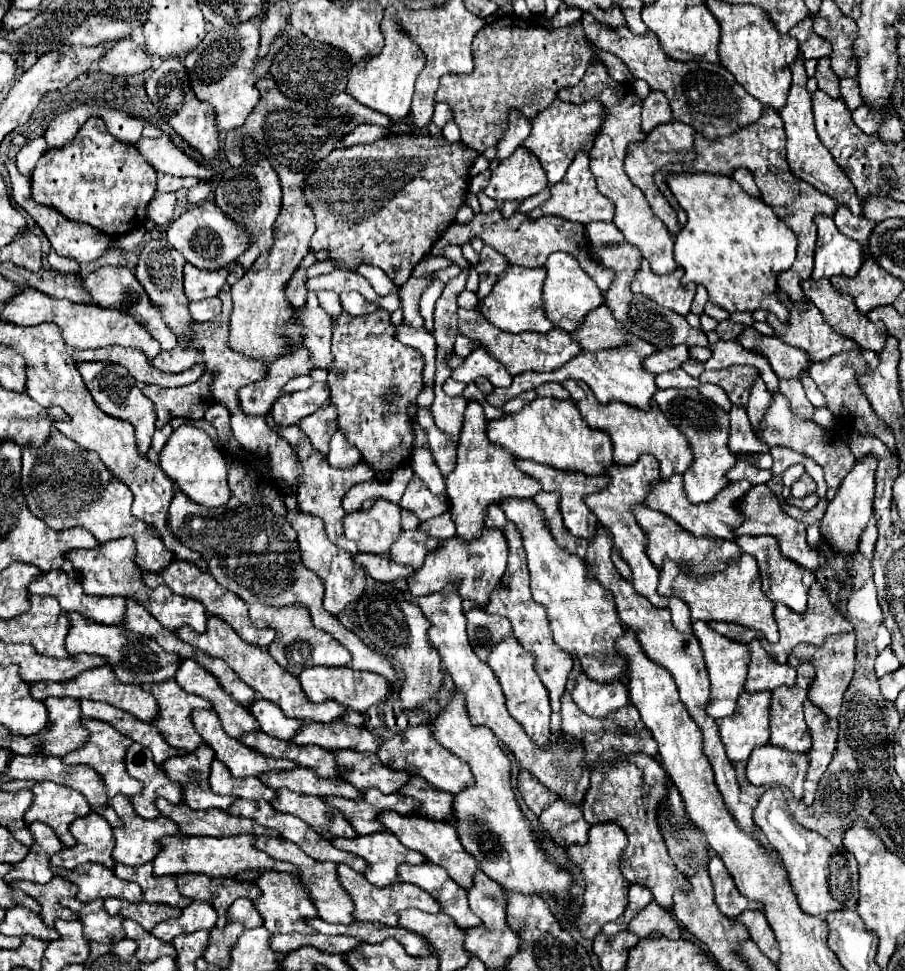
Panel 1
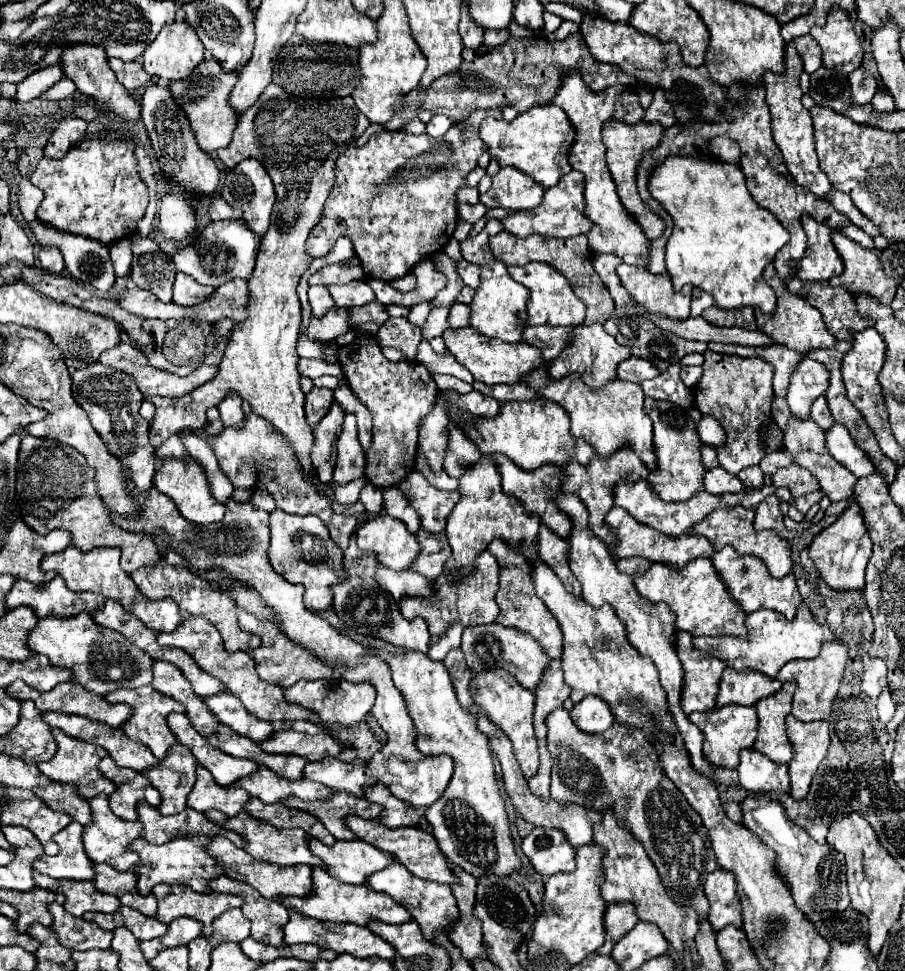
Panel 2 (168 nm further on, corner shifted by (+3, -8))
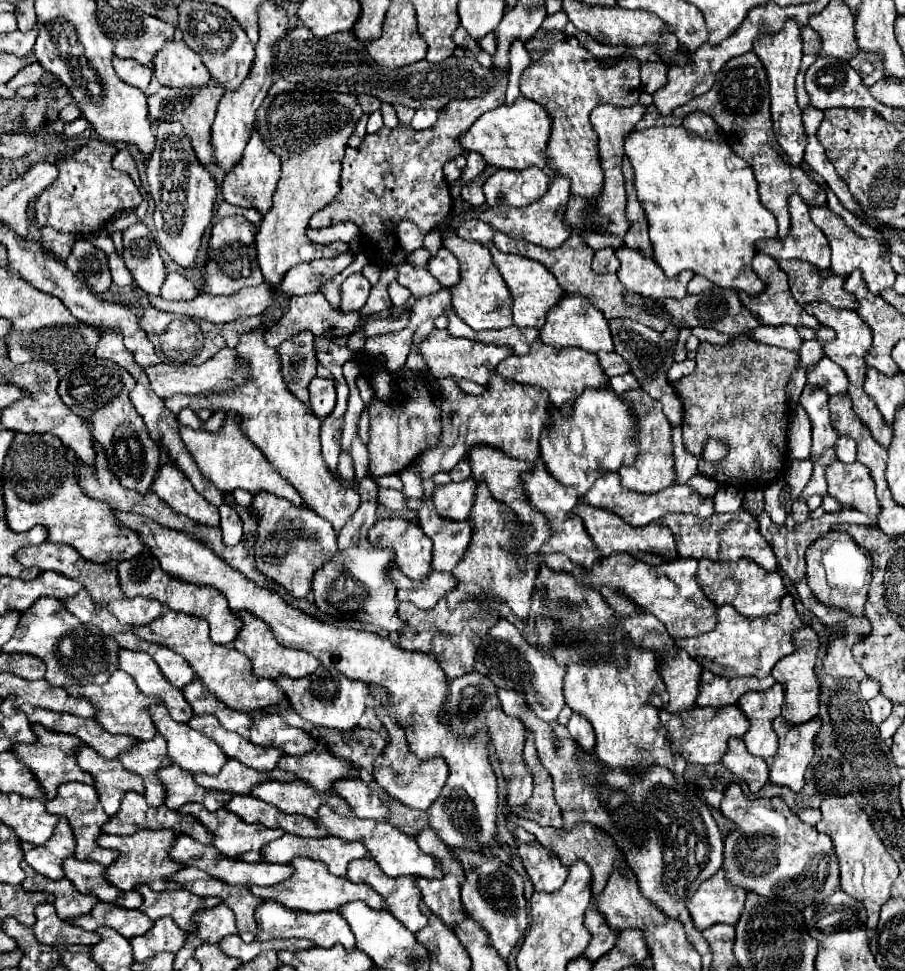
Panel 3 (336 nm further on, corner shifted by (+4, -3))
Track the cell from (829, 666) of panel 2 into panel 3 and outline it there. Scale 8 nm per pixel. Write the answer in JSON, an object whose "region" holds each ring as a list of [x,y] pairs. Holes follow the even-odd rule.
{"region":[[[802,627],[796,629],[794,635],[794,645],[796,651],[786,655],[784,659],[780,659],[774,669],[772,669],[772,677],[784,685],[784,705],[782,705],[782,717],[786,721],[790,721],[792,725],[800,725],[802,721],[810,721],[812,717],[818,715],[818,679],[814,673],[814,663],[816,663],[816,651],[818,651],[818,635],[814,629],[810,627]]]}

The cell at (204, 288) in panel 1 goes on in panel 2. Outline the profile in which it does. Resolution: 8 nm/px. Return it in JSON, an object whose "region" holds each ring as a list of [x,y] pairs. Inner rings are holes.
{"region":[[[179,272],[173,286],[173,302],[177,302],[179,306],[195,306],[205,298],[209,298],[213,292],[215,292],[213,286],[201,286],[201,284],[197,286],[195,278],[189,278],[187,274]]]}

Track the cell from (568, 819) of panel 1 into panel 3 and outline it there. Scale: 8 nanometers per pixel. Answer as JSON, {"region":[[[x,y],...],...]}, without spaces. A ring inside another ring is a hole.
{"region":[[[538,841],[532,843],[520,843],[518,845],[518,855],[522,859],[522,865],[534,883],[534,891],[544,891],[544,893],[554,893],[558,891],[568,875],[568,869],[548,853]]]}

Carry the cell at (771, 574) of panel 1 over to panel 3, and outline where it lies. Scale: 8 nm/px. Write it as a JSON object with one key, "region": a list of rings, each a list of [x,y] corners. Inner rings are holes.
{"region":[[[708,559],[698,561],[698,583],[708,597],[708,601],[716,605],[732,605],[740,615],[748,619],[766,617],[770,613],[776,613],[780,609],[780,599],[788,593],[788,589],[782,583],[782,577],[774,571],[764,571],[758,563],[752,559],[738,559],[730,563],[714,563]]]}

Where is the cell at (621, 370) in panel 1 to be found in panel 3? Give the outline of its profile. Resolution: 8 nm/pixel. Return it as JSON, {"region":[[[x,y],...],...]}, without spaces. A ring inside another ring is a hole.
{"region":[[[564,293],[562,299],[548,311],[546,317],[546,325],[540,331],[540,339],[546,345],[552,345],[556,349],[562,347],[580,347],[584,351],[600,351],[600,349],[608,349],[612,351],[612,337],[610,337],[610,329],[608,329],[608,321],[604,319],[604,315],[586,299],[586,295],[580,293]]]}

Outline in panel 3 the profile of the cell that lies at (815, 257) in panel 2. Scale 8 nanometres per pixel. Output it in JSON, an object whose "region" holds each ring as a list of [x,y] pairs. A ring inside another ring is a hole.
{"region":[[[800,195],[788,197],[790,235],[786,239],[760,239],[756,249],[774,259],[802,259],[818,269],[830,269],[830,249],[824,233],[812,223],[808,205]]]}

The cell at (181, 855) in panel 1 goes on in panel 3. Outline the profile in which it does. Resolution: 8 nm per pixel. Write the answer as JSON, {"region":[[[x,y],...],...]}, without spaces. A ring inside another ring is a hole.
{"region":[[[142,829],[142,831],[136,831],[134,835],[106,835],[106,833],[102,833],[96,839],[96,843],[104,849],[118,851],[118,859],[104,873],[106,881],[110,881],[114,887],[118,887],[122,891],[132,891],[134,885],[138,885],[138,883],[148,885],[152,891],[176,889],[178,885],[172,885],[170,881],[166,881],[168,875],[176,873],[176,869],[182,867],[182,865],[176,865],[176,861],[172,861],[168,857],[168,845],[172,845],[174,839],[176,839],[176,833],[172,833],[170,829],[156,829],[156,831]]]}

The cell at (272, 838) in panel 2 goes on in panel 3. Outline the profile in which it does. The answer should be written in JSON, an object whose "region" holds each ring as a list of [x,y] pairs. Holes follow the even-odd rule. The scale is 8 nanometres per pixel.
{"region":[[[188,803],[178,809],[178,813],[188,813],[200,821],[208,833],[214,837],[212,847],[222,853],[224,857],[238,859],[238,861],[262,861],[260,857],[260,843],[258,837],[266,837],[264,825],[250,825],[228,813],[226,809],[208,811],[202,805]]]}

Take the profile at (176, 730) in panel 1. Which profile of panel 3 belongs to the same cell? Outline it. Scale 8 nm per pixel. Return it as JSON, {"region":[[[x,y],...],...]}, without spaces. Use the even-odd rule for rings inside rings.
{"region":[[[116,671],[104,685],[74,685],[74,687],[66,687],[66,691],[72,697],[84,697],[86,701],[90,701],[96,707],[96,715],[94,715],[96,723],[108,733],[124,733],[142,741],[148,741],[156,735],[156,727],[152,725],[152,719],[148,717],[148,711],[146,711],[152,703],[156,703],[156,699],[144,697],[144,693],[140,693],[140,689],[132,685],[126,673]]]}

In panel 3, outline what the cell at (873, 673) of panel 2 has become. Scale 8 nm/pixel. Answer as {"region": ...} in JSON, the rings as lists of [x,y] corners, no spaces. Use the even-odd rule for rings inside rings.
{"region":[[[866,677],[866,679],[860,683],[860,693],[862,693],[862,697],[868,701],[868,699],[874,699],[874,697],[880,693],[880,687],[878,687],[870,677]]]}

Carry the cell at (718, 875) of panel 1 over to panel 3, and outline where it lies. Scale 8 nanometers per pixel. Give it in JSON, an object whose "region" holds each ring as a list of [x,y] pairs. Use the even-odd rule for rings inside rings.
{"region":[[[720,869],[688,899],[688,913],[694,921],[694,927],[700,931],[716,923],[736,925],[744,909],[744,899],[746,891],[728,885],[728,881],[724,881],[724,871]]]}

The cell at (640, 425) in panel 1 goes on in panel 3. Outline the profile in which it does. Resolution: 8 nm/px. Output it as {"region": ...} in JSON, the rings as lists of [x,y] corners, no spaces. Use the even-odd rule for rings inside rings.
{"region":[[[540,339],[532,343],[530,351],[526,355],[520,357],[506,357],[504,361],[500,361],[496,365],[496,373],[500,373],[502,377],[522,383],[522,385],[538,385],[544,387],[550,395],[552,405],[560,407],[564,413],[570,413],[572,403],[576,401],[576,397],[586,389],[586,387],[600,387],[600,385],[608,385],[608,377],[604,377],[596,355],[582,351],[578,347],[566,347],[566,349],[554,349],[544,345]]]}

